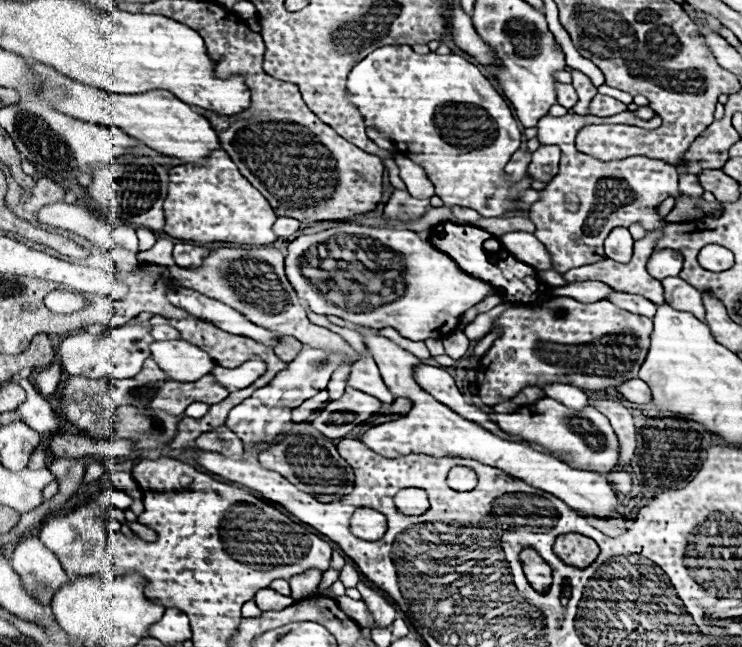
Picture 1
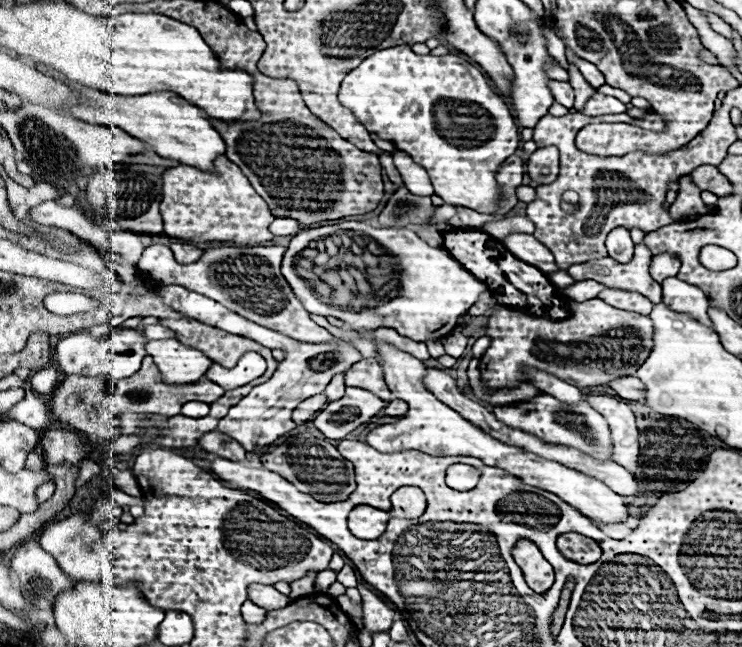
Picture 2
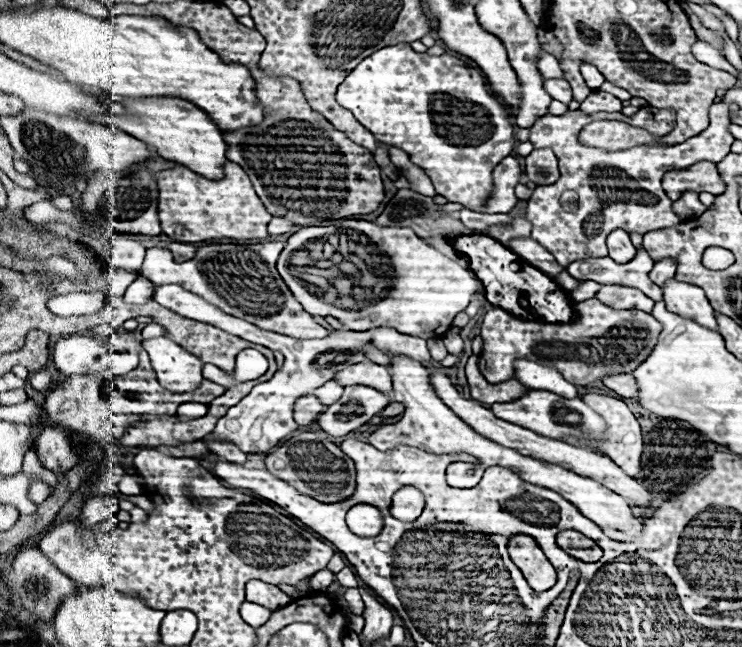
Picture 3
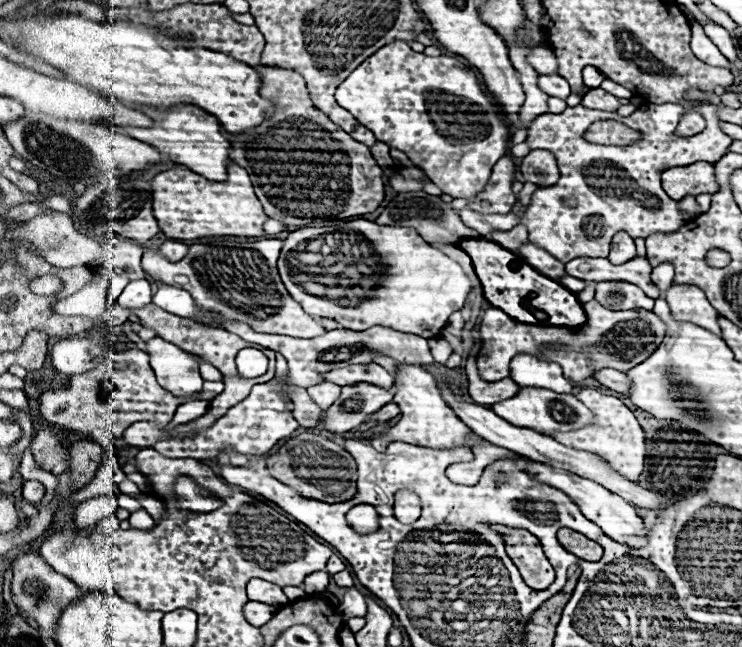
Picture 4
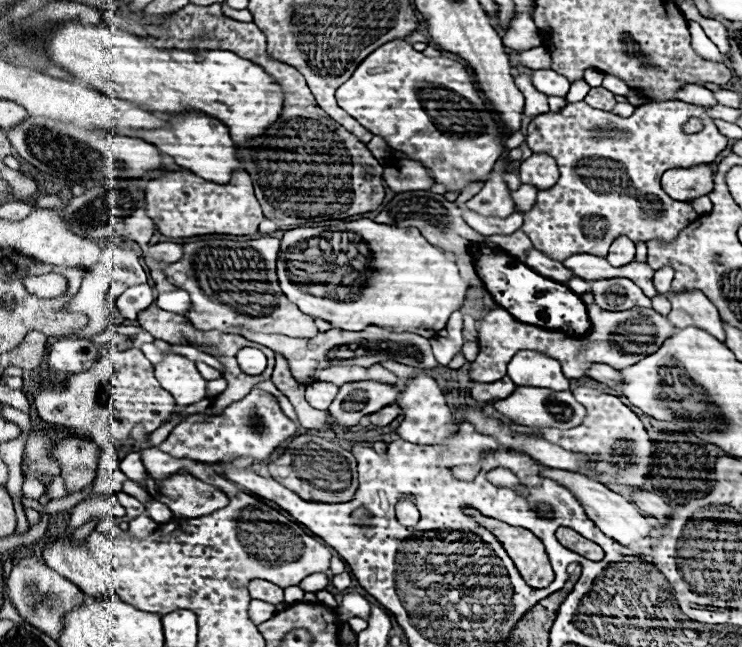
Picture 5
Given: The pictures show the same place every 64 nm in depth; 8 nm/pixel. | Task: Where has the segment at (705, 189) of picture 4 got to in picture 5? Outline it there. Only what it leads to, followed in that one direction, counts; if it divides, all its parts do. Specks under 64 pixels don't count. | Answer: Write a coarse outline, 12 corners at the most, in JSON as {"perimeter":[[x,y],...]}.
{"perimeter":[[706,164],[662,176],[668,196],[688,202],[712,192]]}

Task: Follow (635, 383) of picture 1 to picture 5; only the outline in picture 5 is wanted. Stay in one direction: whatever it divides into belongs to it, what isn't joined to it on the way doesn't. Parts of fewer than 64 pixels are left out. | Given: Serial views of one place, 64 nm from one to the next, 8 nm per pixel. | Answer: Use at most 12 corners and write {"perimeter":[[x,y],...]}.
{"perimeter":[[590,364],[586,376],[618,386],[620,372],[606,364]]}

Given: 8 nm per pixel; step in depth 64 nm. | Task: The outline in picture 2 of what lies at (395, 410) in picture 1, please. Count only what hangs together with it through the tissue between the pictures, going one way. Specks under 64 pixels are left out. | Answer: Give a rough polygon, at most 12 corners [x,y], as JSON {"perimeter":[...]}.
{"perimeter":[[395,399],[384,408],[384,416],[401,416],[407,410],[405,401]]}

